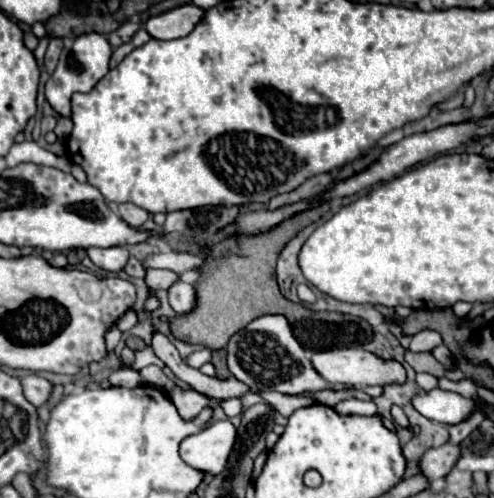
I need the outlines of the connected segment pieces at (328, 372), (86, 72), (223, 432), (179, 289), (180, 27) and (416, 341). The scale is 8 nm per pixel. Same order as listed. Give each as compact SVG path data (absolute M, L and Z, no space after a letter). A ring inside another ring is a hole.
M360 345L357 347L337 347L327 351L315 351L311 359L313 367L327 379L329 383L343 383L343 385L403 385L405 383L405 367L395 359L383 359L371 351L365 351Z
M85 33L79 35L71 47L63 49L57 69L45 83L45 97L49 105L61 115L69 117L71 115L71 97L73 93L89 93L109 71L109 59L113 55L113 47L101 33Z
M213 421L207 429L197 435L187 437L181 443L181 459L203 471L219 475L233 453L233 443L237 439L237 429L231 421Z
M177 281L169 289L169 305L177 315L187 315L189 311L193 311L193 307L197 307L195 287L185 281Z
M181 5L171 11L165 11L157 17L151 17L145 23L145 29L149 31L151 37L155 39L179 39L185 37L193 31L197 23L205 17L205 9L197 5Z
M425 329L425 331L419 331L417 335L413 335L409 351L431 351L441 343L443 343L443 339L441 339L441 335L437 331Z

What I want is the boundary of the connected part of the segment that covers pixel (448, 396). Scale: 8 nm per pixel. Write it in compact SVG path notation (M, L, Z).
M433 389L423 395L417 395L413 399L413 405L421 415L449 425L449 423L459 423L467 419L473 413L475 401L477 399L465 399L451 391Z

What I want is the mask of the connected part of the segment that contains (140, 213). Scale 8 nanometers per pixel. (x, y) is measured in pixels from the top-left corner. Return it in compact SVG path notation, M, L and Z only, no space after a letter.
M121 203L119 207L119 215L131 225L131 227L141 227L147 219L149 219L149 213L133 203Z

